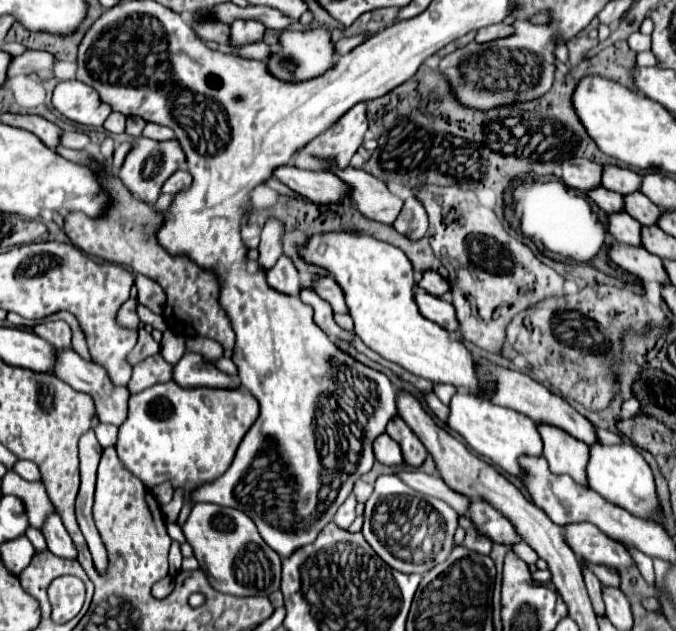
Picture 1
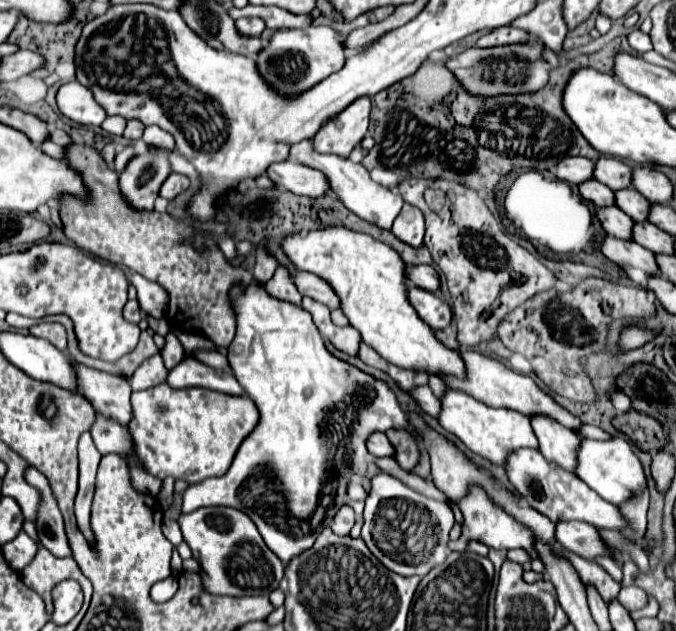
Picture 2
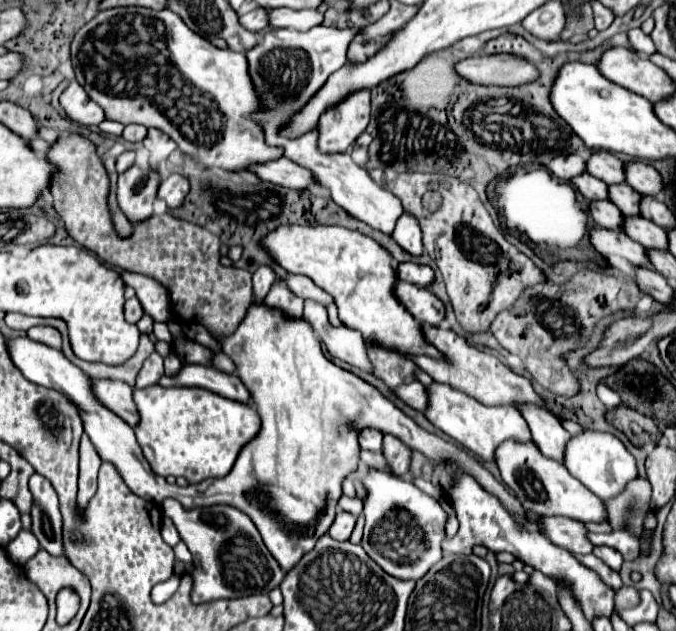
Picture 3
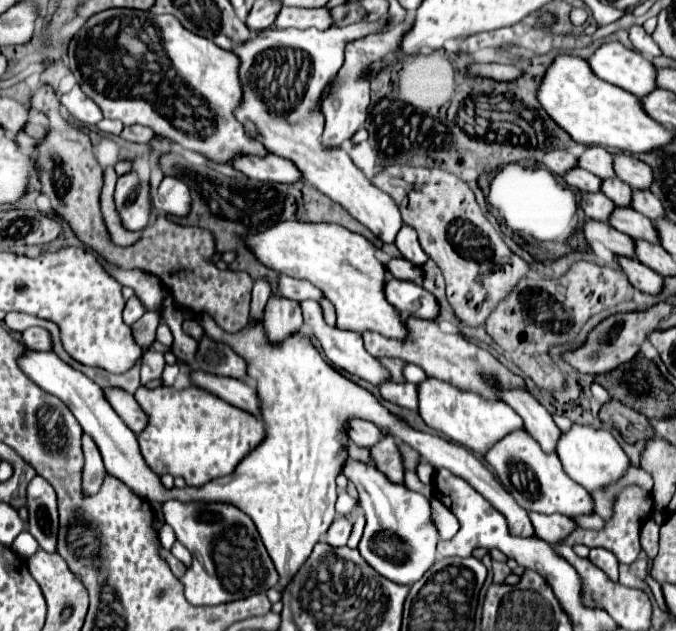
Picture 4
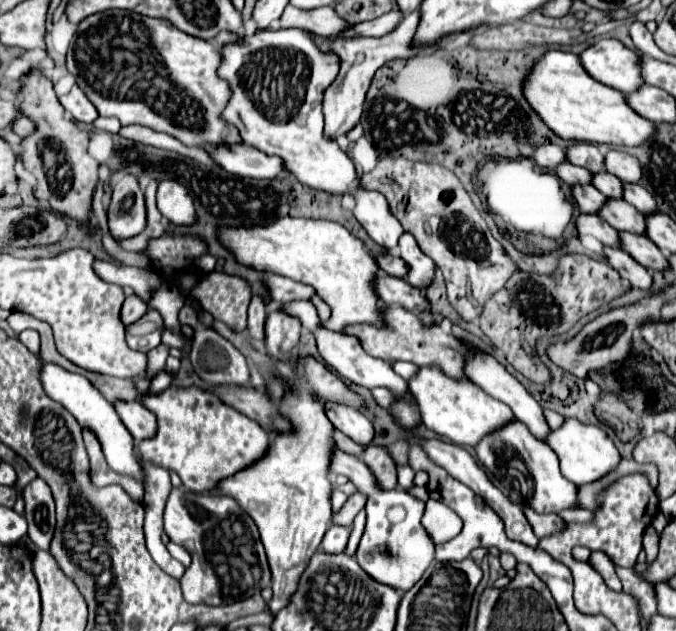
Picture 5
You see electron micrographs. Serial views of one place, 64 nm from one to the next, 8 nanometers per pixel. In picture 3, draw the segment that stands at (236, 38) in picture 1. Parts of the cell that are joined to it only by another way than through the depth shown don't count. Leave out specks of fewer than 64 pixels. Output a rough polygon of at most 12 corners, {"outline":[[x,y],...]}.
{"outline":[[264,8],[240,16],[240,24],[250,32],[268,26]]}

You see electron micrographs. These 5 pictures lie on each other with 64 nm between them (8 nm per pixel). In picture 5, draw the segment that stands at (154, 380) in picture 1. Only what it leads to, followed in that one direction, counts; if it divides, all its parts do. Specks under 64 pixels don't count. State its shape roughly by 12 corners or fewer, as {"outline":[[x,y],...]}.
{"outline":[[168,346],[148,352],[144,376],[154,378],[164,370]]}

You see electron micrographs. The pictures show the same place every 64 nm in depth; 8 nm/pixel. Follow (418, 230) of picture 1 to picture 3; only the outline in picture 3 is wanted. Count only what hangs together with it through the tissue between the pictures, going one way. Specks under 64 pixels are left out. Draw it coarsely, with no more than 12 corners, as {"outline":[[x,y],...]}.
{"outline":[[410,212],[398,218],[392,238],[410,254],[420,256],[422,228]]}

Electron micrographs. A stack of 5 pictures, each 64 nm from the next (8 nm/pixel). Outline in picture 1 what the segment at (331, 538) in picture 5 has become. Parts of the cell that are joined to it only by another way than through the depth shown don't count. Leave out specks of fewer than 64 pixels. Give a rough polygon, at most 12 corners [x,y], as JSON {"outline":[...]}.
{"outline":[[356,496],[338,508],[334,522],[348,528],[356,518]]}

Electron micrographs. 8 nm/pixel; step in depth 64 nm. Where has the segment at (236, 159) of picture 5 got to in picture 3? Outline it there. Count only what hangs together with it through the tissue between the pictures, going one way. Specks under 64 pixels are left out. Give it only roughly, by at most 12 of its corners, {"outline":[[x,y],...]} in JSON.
{"outline":[[288,158],[252,168],[264,182],[290,190],[318,184],[308,168]]}

